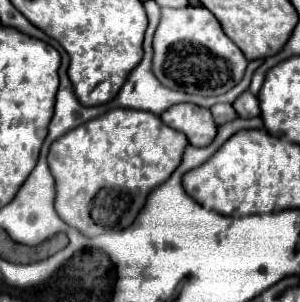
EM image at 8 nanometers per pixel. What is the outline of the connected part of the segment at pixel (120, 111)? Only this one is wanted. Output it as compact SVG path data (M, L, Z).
M113 108L57 138L47 154L49 170L55 178L55 210L63 222L77 228L85 236L97 236L107 228L129 226L145 204L147 194L163 184L179 166L187 146L185 134L161 122L153 112L133 108Z

